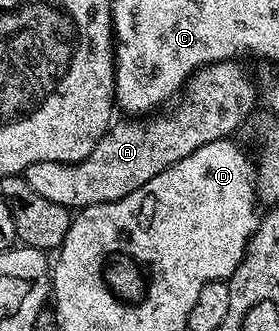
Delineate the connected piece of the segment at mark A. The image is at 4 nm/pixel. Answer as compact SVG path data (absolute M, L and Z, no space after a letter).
M228 61L200 67L184 83L181 94L170 109L146 117L124 118L124 123L116 122L99 138L93 153L81 162L30 163L21 173L23 179L29 181L41 197L57 201L57 205L68 209L117 201L133 193L133 189L141 189L145 181L157 177L157 173L181 161L181 157L189 157L189 153L201 149L201 145L234 136L234 131L254 113L255 79L241 64Z

